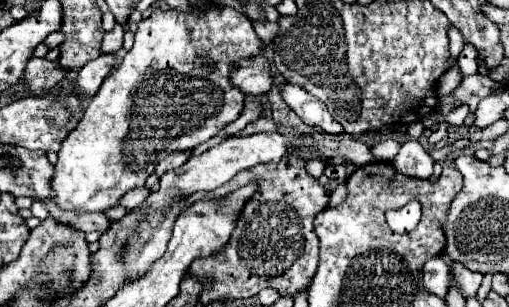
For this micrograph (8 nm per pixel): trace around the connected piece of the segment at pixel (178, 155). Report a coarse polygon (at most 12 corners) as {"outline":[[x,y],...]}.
{"outline":[[192,149],[170,153],[158,163],[156,175],[162,177],[168,169],[190,159]]}

